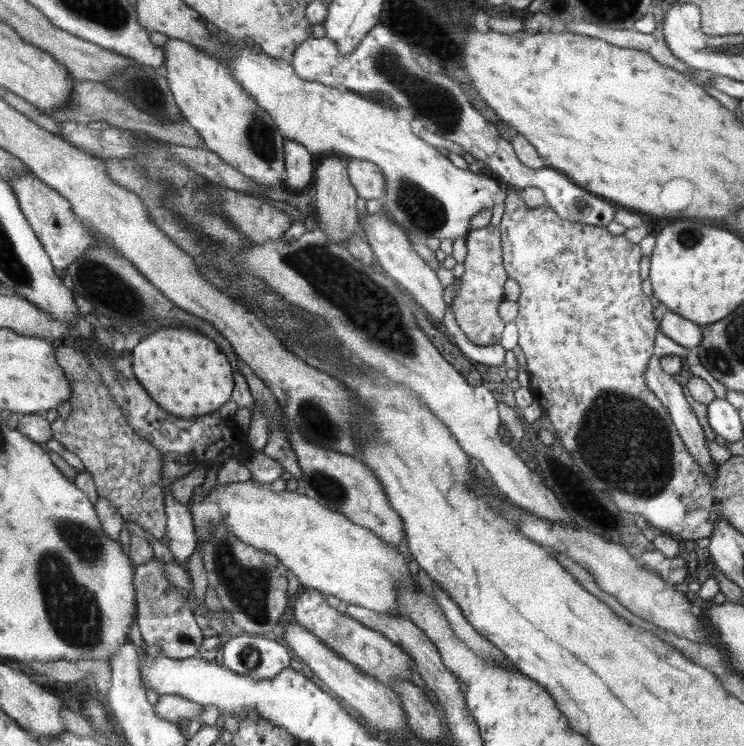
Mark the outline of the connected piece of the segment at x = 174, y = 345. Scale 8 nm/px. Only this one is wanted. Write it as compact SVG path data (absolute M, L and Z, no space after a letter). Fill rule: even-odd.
M169 328L164 330L156 330L152 334L148 334L142 342L130 352L132 355L132 372L137 381L144 386L144 390L150 394L150 398L154 402L158 402L166 412L178 418L194 418L204 416L210 413L216 413L222 404L226 404L232 396L232 388L234 388L233 369L230 362L223 352L218 350L214 340L202 336L196 328Z

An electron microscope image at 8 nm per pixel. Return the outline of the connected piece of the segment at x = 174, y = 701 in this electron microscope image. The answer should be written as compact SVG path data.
M172 694L159 695L158 702L154 704L156 715L173 723L189 721L193 718L199 719L203 710L204 705Z

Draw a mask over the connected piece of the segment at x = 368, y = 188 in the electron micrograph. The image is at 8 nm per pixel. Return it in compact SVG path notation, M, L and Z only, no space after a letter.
M347 158L346 170L352 186L358 196L370 200L376 198L383 202L384 199L384 174L373 162L367 160Z

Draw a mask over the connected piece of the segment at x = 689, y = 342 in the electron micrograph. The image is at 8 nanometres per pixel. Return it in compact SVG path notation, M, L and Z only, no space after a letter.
M666 312L660 319L659 330L676 344L688 350L696 350L702 339L703 326L674 312Z

